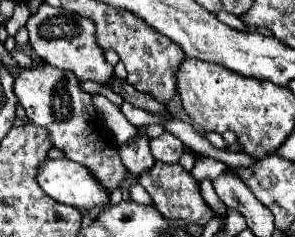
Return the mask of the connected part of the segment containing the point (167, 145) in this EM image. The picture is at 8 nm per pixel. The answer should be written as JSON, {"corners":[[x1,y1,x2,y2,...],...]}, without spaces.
{"corners":[[164,132,162,136,150,140,150,150,156,160,166,162,166,164,178,164,184,152,184,144,174,134]]}

